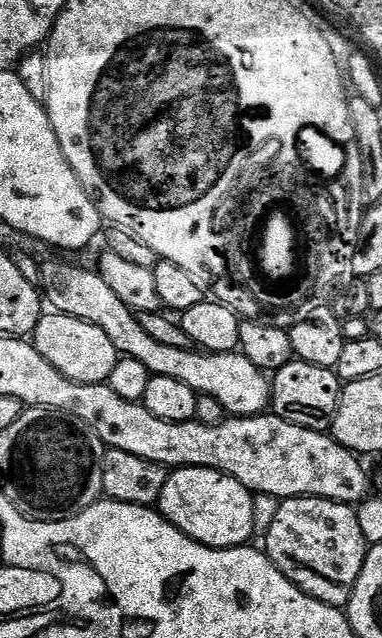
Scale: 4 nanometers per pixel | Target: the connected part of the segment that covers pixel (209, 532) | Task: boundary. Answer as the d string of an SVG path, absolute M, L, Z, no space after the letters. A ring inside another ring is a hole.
M178 467L167 476L157 510L176 528L202 545L213 549L236 549L255 536L252 523L254 494L236 479L218 469Z

